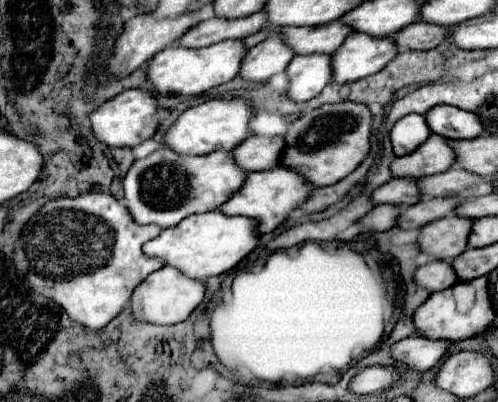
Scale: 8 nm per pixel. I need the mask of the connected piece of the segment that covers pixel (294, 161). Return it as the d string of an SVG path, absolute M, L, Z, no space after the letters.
M350 100L326 104L292 122L290 130L286 132L286 150L282 164L304 174L310 186L330 186L346 178L364 162L370 152L370 136L372 114L366 104Z

